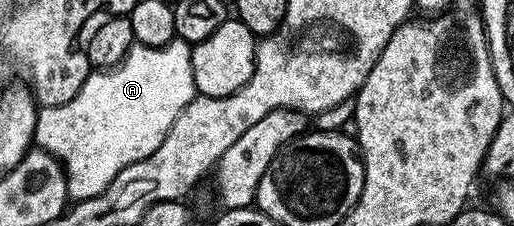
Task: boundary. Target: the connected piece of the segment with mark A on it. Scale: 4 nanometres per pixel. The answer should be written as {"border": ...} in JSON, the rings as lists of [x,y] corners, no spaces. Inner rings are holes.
{"border":[[[174,38],[167,46],[152,48],[134,43],[132,50],[116,68],[90,71],[79,94],[63,106],[41,108],[33,135],[36,147],[49,152],[62,165],[66,176],[68,199],[76,202],[95,198],[127,166],[147,158],[161,145],[175,118],[198,95],[191,70],[193,49],[185,40]]]}

